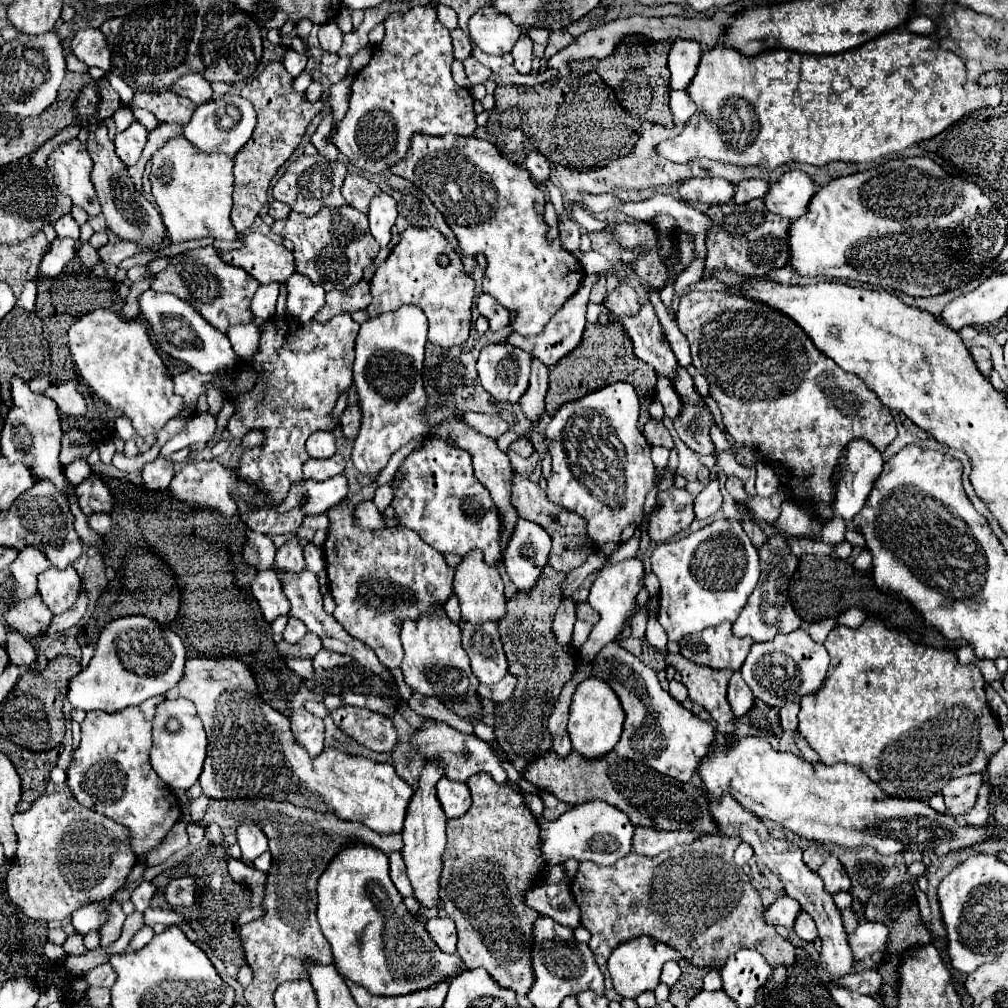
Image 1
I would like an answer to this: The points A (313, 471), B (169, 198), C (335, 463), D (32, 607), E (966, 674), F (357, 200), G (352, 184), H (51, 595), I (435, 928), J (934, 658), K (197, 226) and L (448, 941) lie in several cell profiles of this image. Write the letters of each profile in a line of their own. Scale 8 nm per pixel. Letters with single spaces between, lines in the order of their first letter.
A C
B K
D
E J
F G
H
I L

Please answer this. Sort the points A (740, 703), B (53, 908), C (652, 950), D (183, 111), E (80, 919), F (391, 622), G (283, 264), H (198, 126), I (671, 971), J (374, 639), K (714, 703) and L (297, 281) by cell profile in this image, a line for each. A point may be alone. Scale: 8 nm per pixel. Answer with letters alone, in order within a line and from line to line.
A
B
C
D
E
F J
G
H
I
K
L

